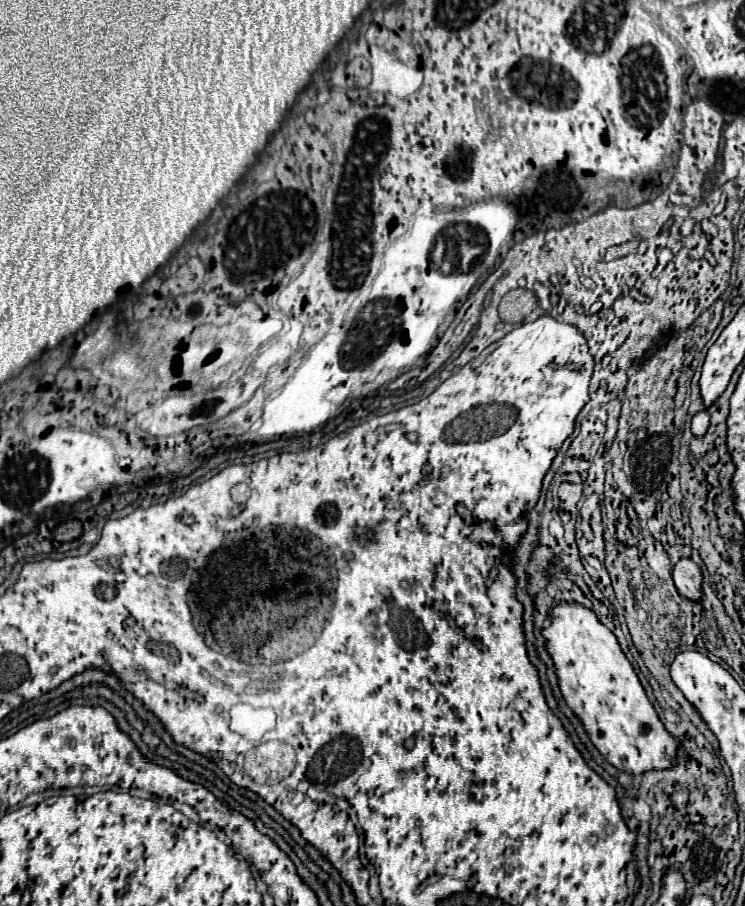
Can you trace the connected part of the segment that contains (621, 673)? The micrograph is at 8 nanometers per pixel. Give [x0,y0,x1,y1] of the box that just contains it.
[543,602,677,774]

